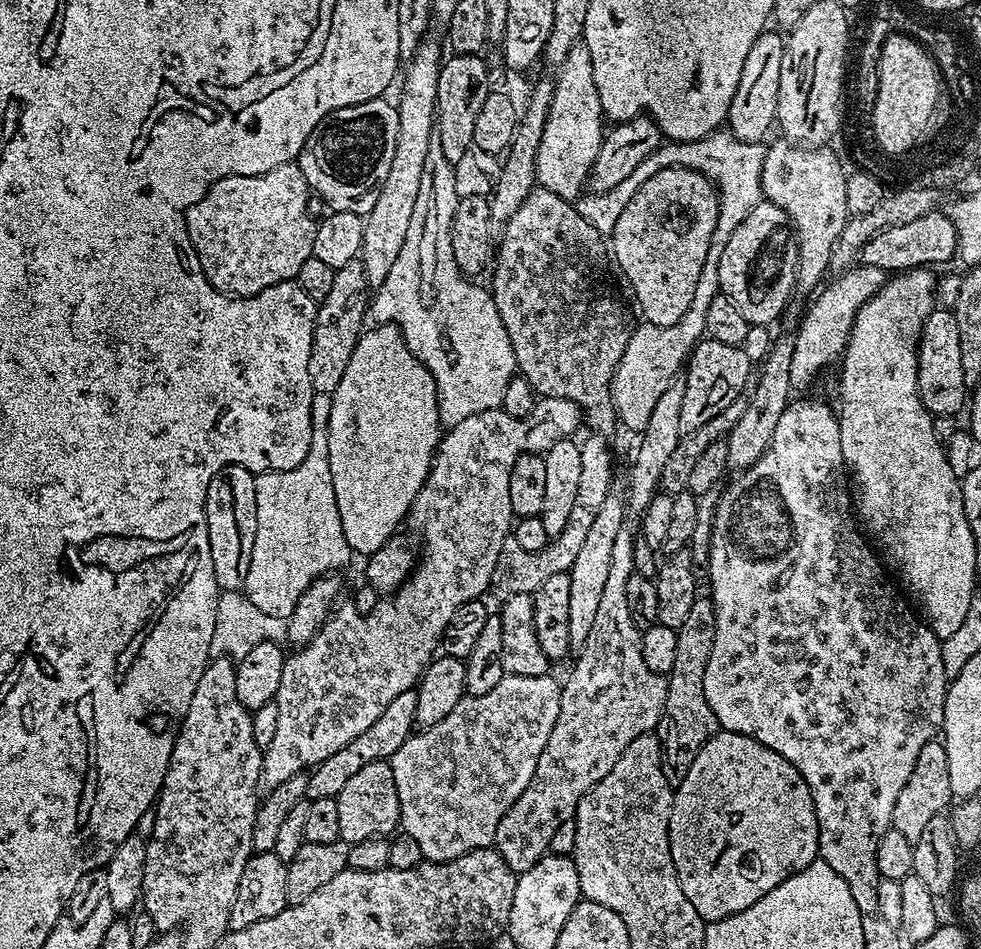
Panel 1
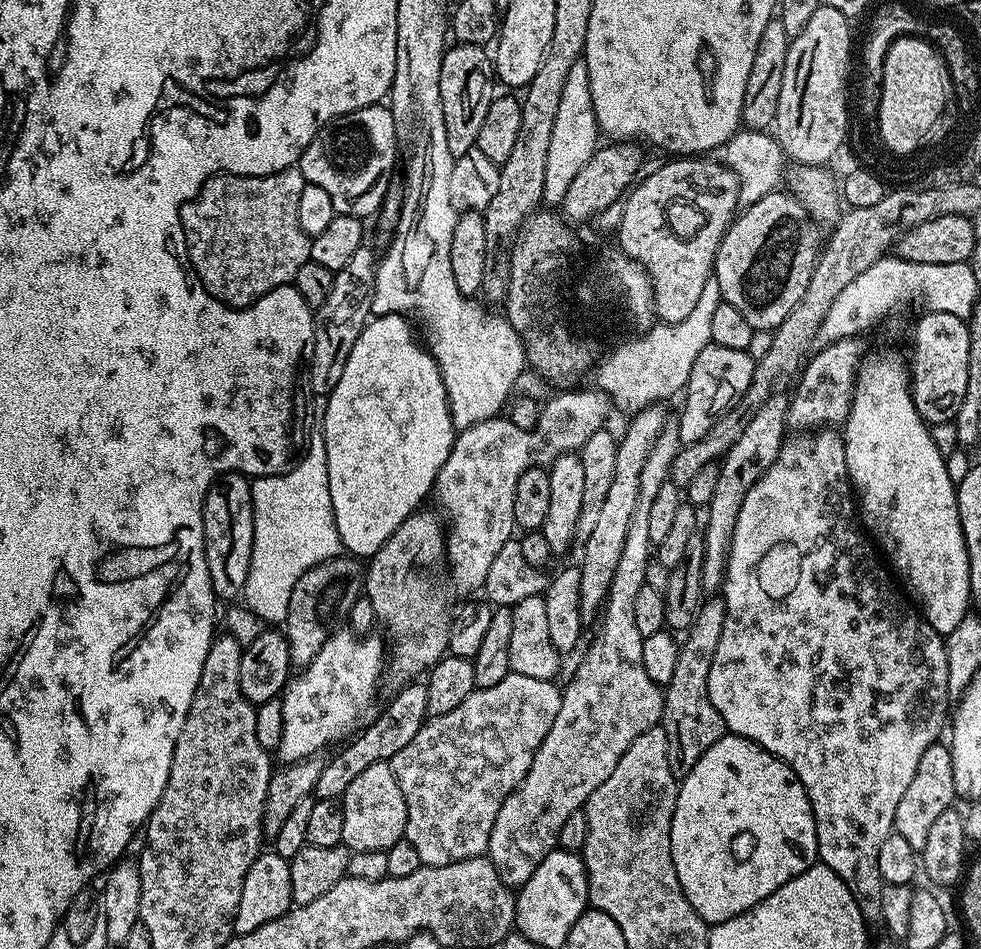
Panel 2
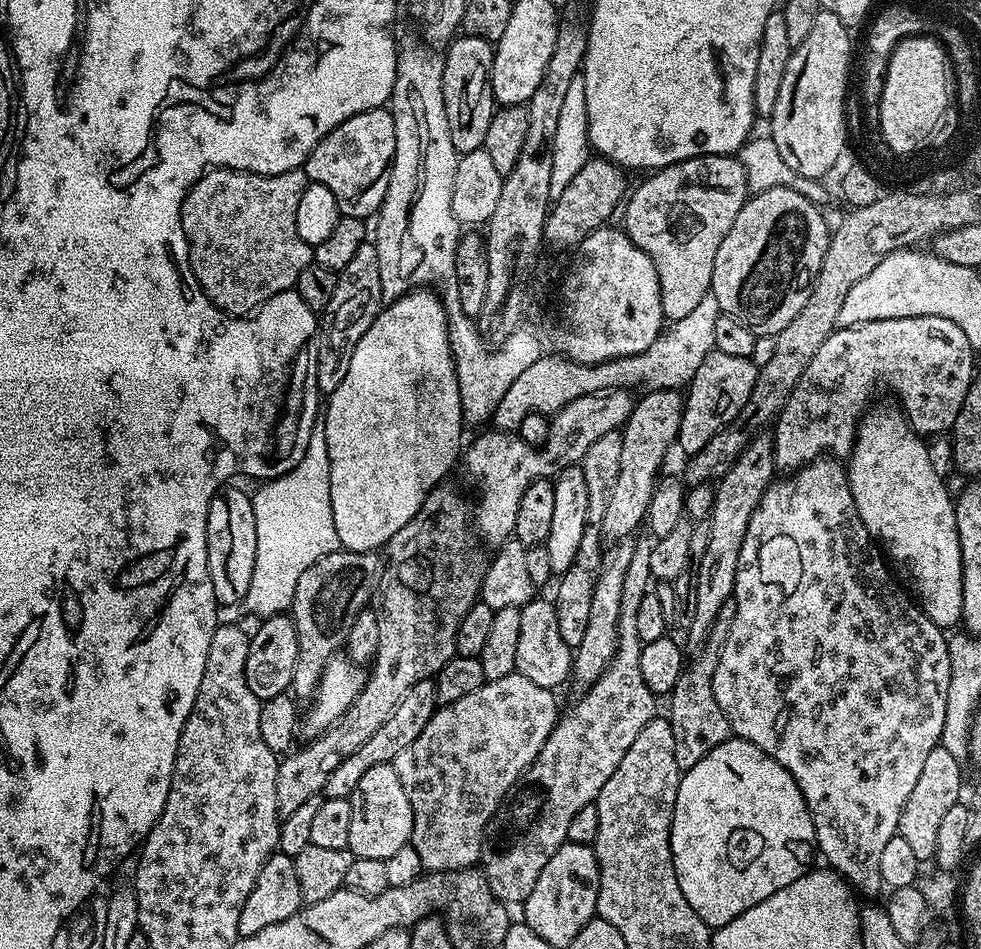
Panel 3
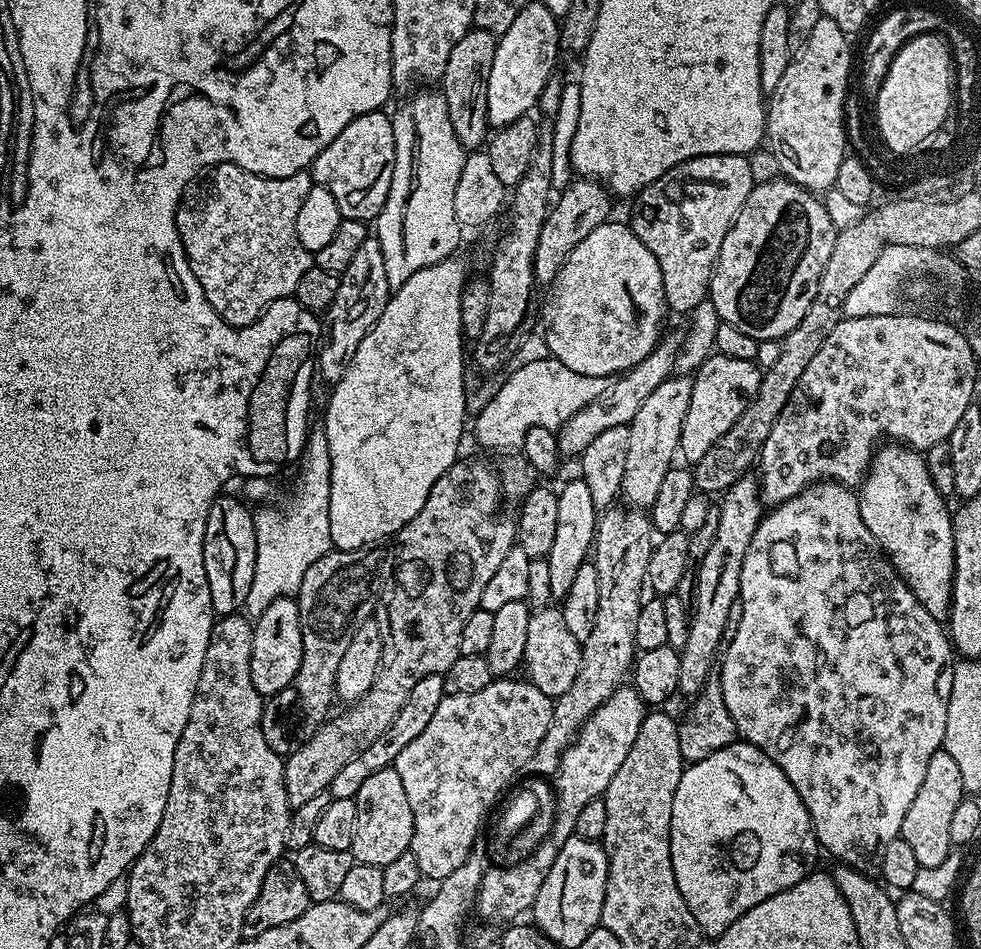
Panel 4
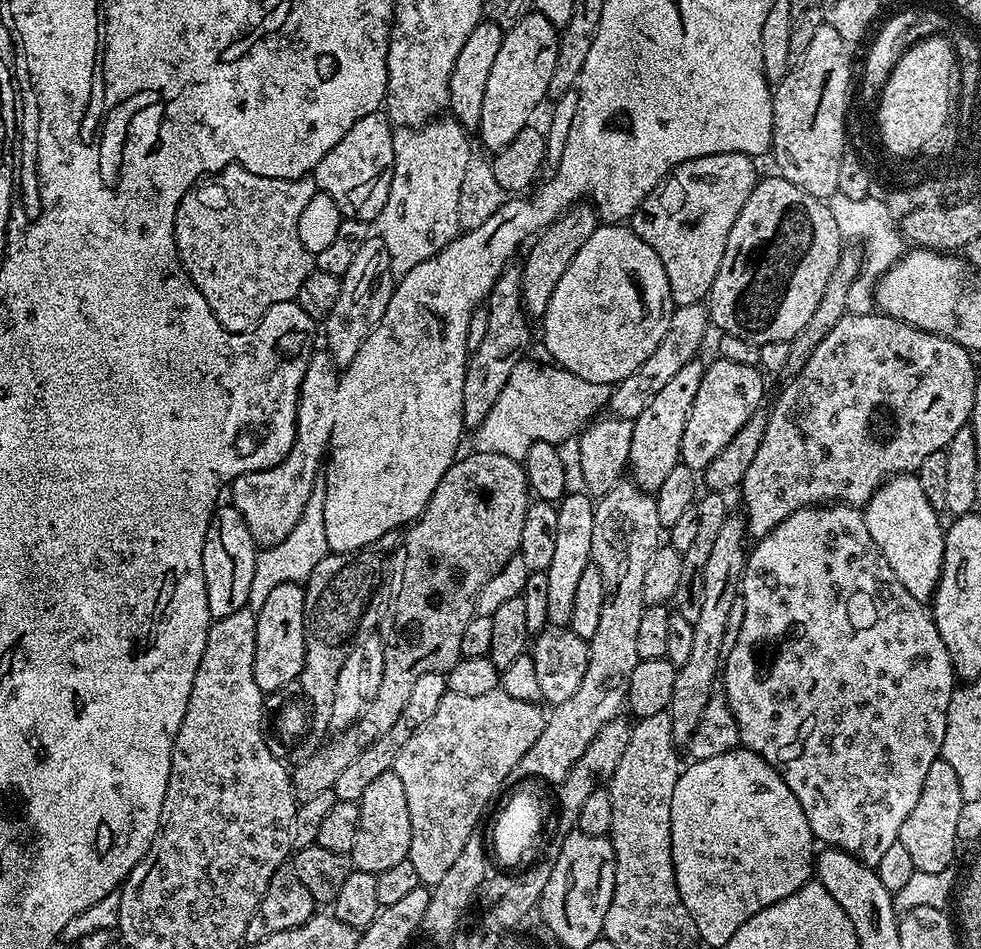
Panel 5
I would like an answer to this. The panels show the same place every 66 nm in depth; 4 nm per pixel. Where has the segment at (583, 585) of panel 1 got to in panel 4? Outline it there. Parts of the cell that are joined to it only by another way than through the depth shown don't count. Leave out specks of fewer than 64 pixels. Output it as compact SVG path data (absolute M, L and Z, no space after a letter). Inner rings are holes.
M673 374L662 386L657 386L650 398L642 402L638 414L634 414L630 430L630 447L626 450L626 471L622 473L620 496L629 508L637 510L651 509L654 498L658 494L666 474L674 466L672 459L677 459L680 450L682 422L686 418L686 410L690 410L690 394L692 393L692 376Z

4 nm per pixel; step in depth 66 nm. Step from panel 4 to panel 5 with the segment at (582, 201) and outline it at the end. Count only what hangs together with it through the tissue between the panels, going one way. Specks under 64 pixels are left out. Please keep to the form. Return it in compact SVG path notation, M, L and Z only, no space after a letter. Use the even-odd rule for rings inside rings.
M577 202L572 205L572 207L562 212L552 224L548 225L543 232L539 233L531 241L532 249L529 250L524 264L521 265L521 280L523 282L523 300L524 300L524 309L531 317L540 318L543 317L543 314L547 308L547 304L558 284L558 280L566 268L568 268L571 260L574 256L578 254L578 250L585 245L586 240L594 234L598 225L598 213L591 203L588 202Z

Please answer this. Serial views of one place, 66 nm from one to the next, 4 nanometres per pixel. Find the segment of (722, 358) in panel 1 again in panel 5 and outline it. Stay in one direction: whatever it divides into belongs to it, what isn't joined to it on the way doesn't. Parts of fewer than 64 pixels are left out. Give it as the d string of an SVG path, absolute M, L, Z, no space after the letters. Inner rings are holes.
M719 358L713 360L713 364L705 367L702 382L698 382L698 394L694 397L694 406L690 406L686 430L682 430L680 463L697 474L703 473L704 468L718 458L726 442L746 426L764 400L765 377L759 367L742 366L742 362L726 362Z

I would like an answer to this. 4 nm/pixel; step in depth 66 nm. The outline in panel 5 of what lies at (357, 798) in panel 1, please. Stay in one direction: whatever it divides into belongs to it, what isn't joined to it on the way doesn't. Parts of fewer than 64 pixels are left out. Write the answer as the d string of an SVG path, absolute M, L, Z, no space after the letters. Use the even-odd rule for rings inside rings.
M396 771L374 778L358 803L358 838L354 838L354 850L350 854L353 869L379 874L406 860L410 850L410 806L406 806L406 793Z

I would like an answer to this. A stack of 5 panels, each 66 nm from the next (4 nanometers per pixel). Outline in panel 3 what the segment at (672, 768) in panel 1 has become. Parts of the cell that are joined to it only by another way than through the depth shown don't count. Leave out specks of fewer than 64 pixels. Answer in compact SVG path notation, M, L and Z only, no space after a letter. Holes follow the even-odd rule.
M729 602L718 610L718 618L714 626L708 631L708 638L704 641L696 657L691 657L684 673L678 678L674 690L670 693L672 713L670 719L674 730L674 758L681 770L687 770L696 765L714 746L726 742L733 735L730 722L718 706L718 698L714 698L714 670L722 658L722 646L726 646L726 638L730 630L730 622L734 622L736 613L735 603Z

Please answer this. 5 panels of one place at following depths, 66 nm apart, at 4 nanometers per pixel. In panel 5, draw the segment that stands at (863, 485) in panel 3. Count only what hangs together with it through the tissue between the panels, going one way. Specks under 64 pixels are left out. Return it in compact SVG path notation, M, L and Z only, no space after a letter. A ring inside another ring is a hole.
M914 474L888 477L863 505L862 511L870 538L878 542L878 550L882 550L882 558L890 562L890 570L894 570L898 582L910 590L915 600L931 601L940 580L946 528L936 517L938 510L926 502L926 493L918 478Z

